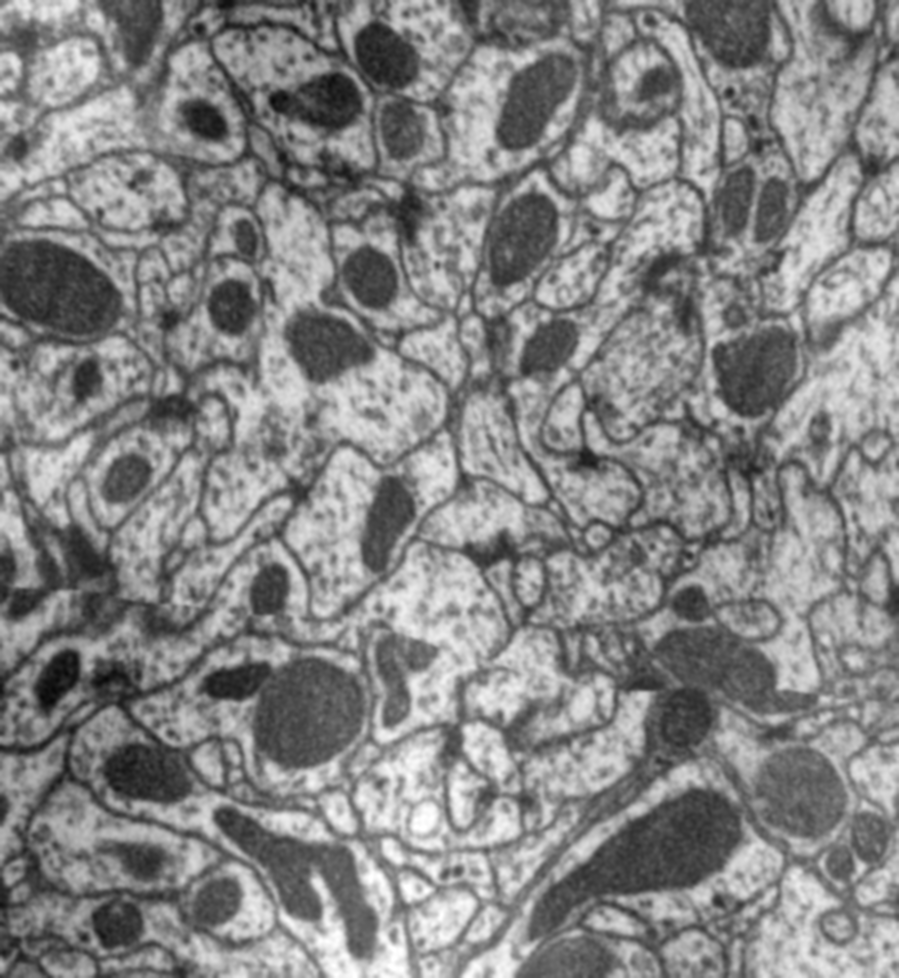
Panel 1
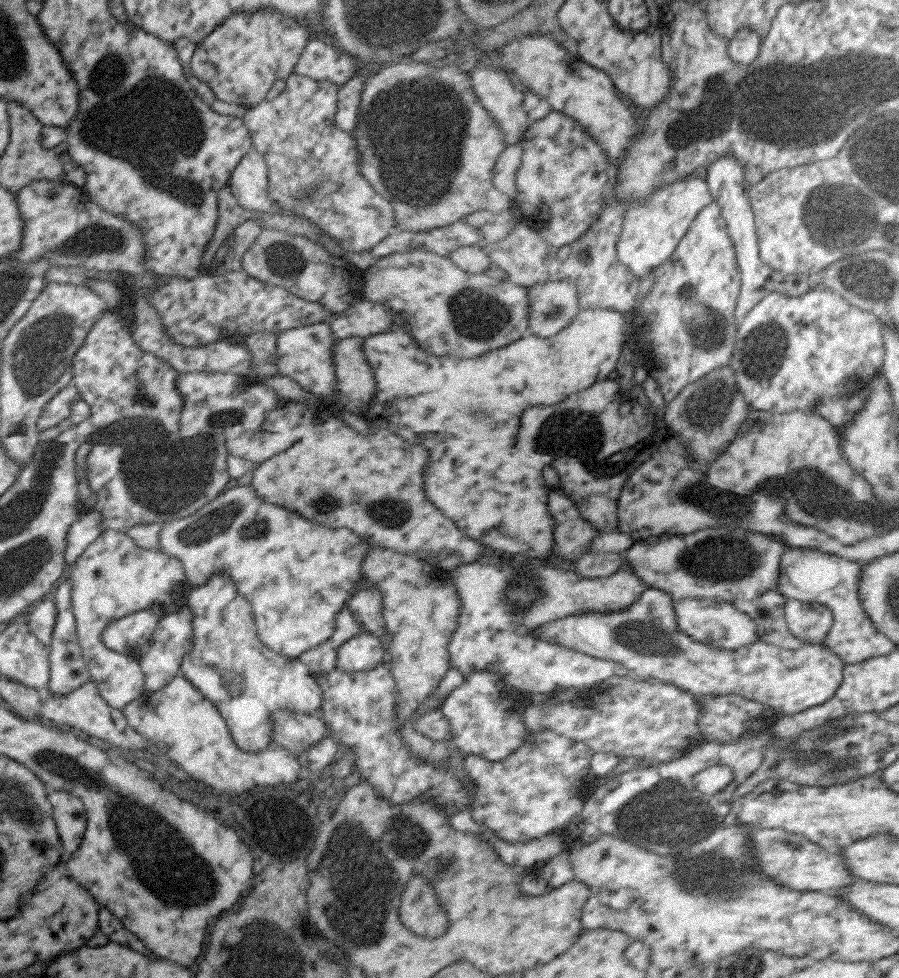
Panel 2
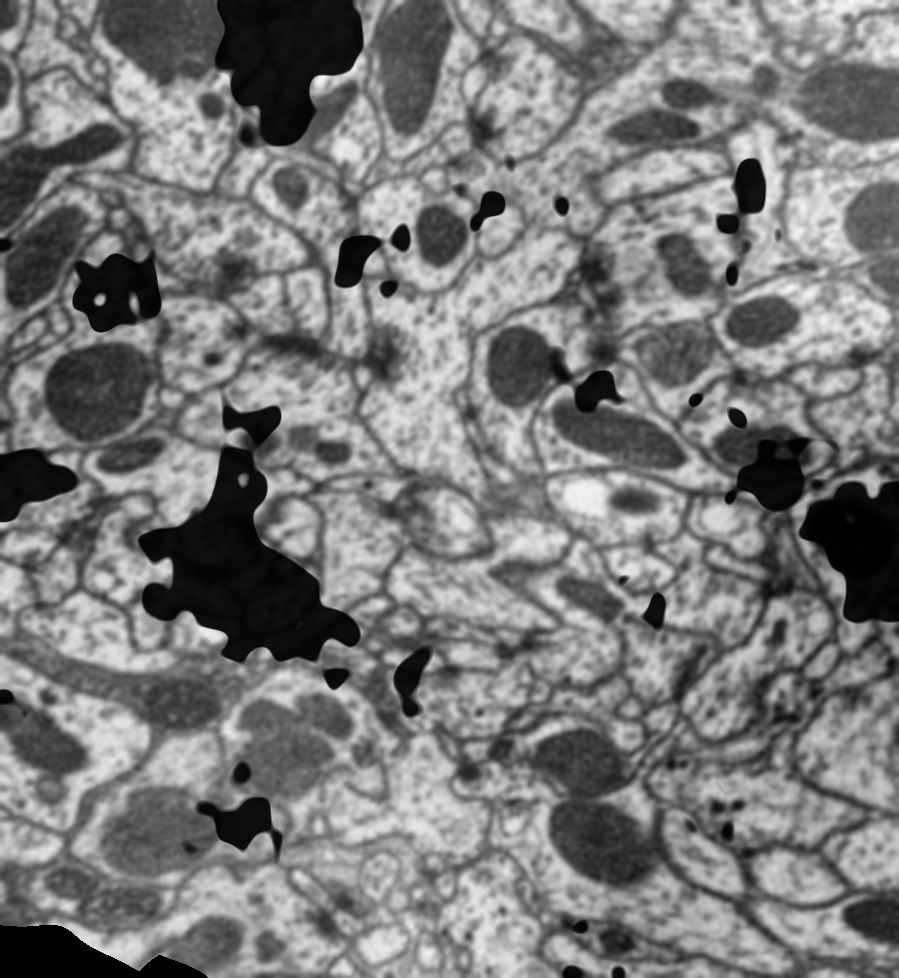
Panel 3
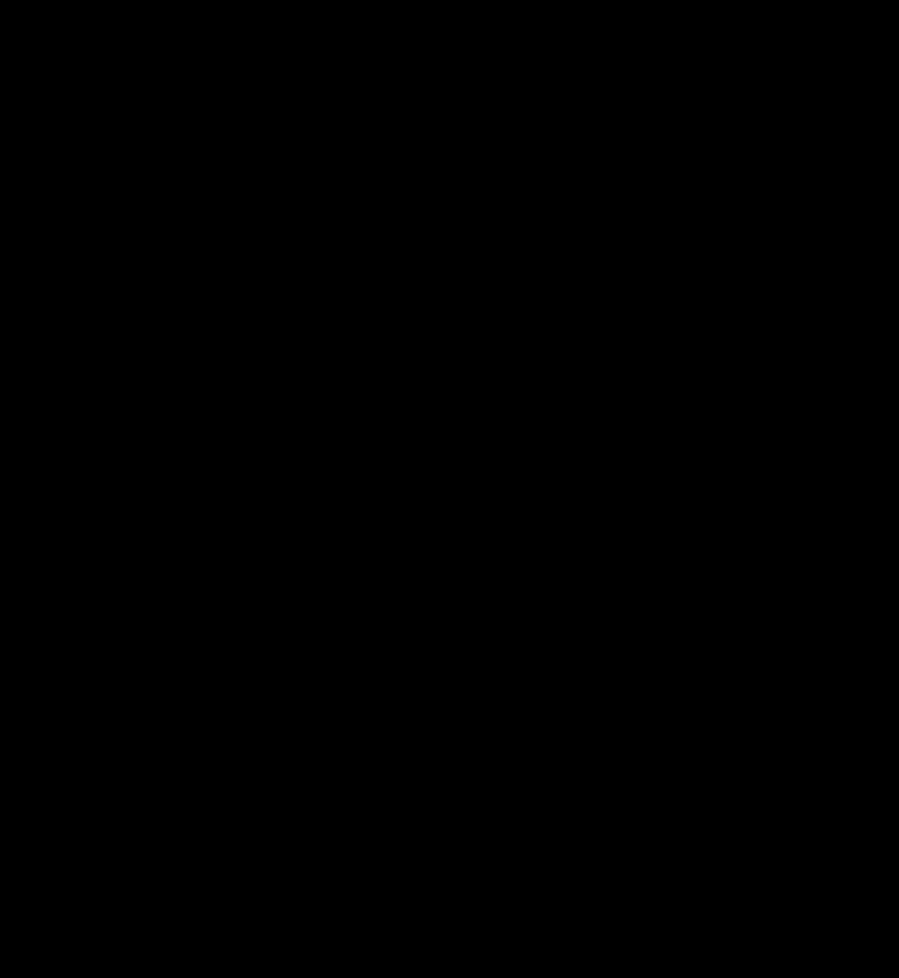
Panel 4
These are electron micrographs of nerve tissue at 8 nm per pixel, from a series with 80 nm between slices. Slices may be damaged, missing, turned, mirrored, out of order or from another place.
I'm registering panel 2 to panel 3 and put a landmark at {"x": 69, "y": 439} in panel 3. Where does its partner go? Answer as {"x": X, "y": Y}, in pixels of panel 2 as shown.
{"x": 151, "y": 518}

